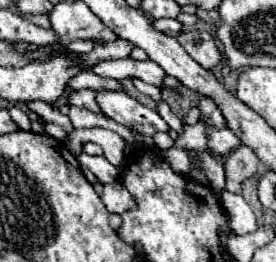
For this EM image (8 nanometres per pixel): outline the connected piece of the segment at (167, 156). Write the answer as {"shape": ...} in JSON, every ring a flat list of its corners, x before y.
{"shape":[[171,147,164,151,164,159,170,164,176,173,190,175,190,157,182,148]]}

